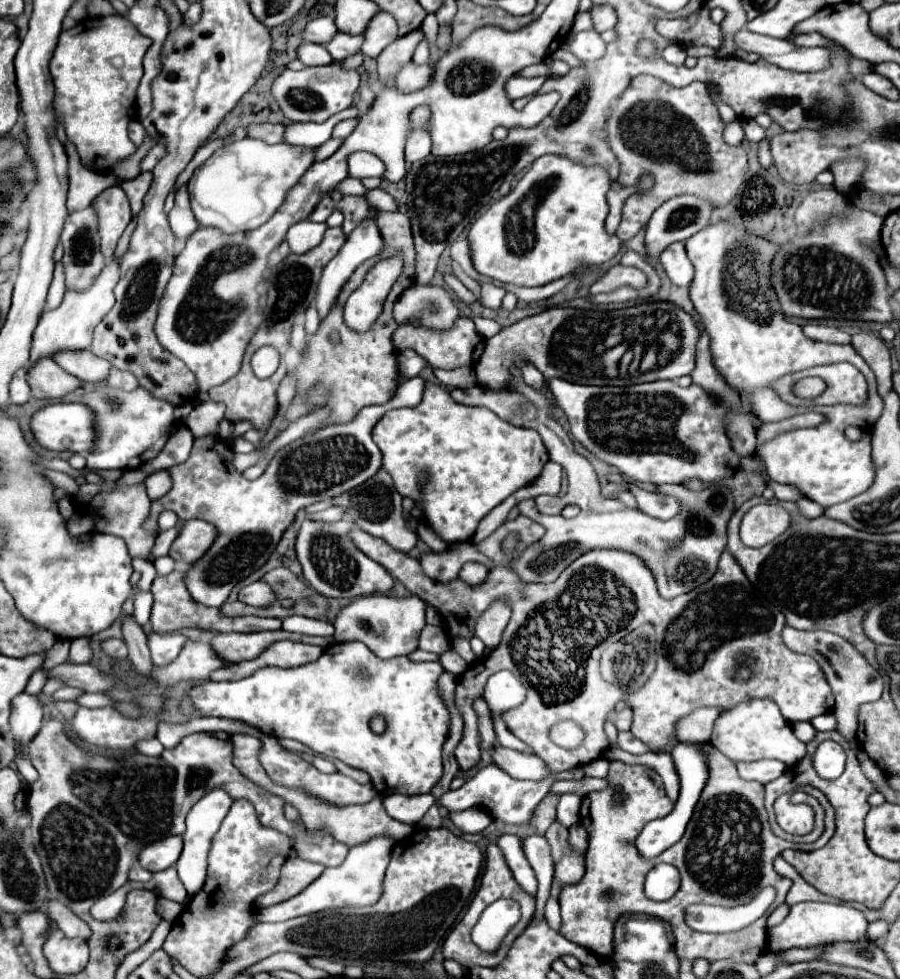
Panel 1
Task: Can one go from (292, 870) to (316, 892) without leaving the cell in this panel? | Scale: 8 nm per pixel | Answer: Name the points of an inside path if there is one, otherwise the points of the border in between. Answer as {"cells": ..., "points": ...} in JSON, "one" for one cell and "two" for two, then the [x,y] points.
{"cells":"two","points":[[257,909],[269,908],[292,899],[310,886],[314,880],[317,880],[325,870]]}

